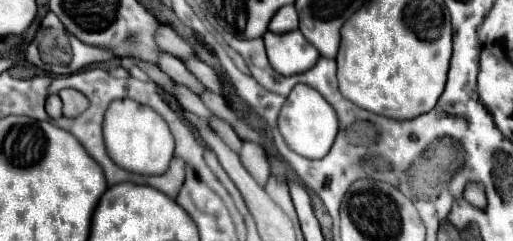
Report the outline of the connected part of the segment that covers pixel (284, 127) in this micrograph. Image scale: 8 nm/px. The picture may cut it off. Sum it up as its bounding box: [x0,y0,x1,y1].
[279,83,339,159]

